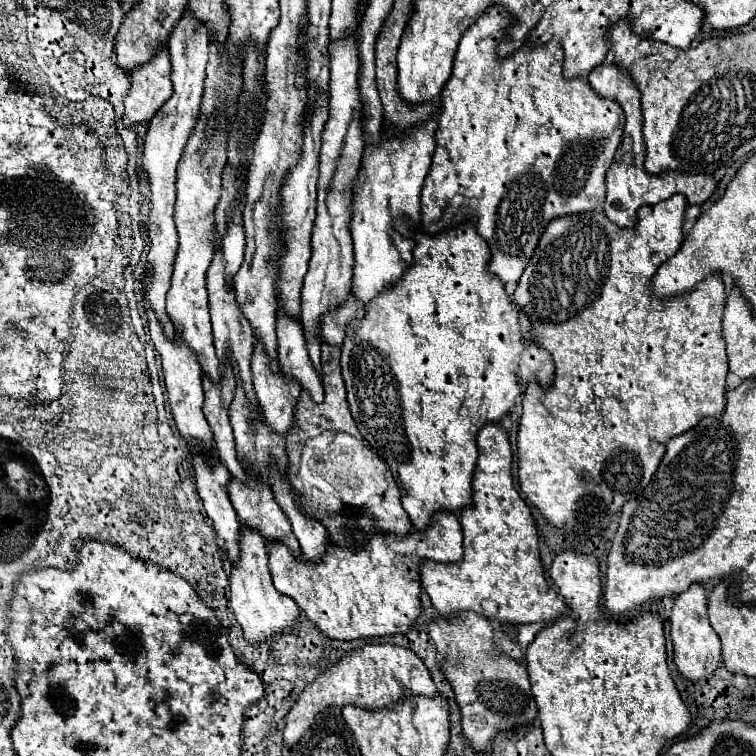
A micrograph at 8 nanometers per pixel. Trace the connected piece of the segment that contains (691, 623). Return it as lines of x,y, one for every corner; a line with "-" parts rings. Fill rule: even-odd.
690,584
686,592
680,592
674,598
674,608
670,616
670,636
674,642
674,664
688,680
704,680
710,678
712,672
720,664
720,644
718,634
712,630
708,622
708,598
702,584

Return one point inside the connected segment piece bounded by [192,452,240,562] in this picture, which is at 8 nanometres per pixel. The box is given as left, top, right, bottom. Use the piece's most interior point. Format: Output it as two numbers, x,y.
211,483

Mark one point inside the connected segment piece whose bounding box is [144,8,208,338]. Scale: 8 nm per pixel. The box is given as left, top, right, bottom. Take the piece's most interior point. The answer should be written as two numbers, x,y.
188,44

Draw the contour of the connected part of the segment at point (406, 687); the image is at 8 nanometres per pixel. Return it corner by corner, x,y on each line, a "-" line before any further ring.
374,642
366,644
338,658
332,666
322,670
312,684
308,684
302,690
294,708
290,708
290,712
286,714
284,742
288,746
294,746
310,730
320,710
328,706
342,708
344,704
356,704
368,710
376,710
392,706
398,700
412,694
424,694
424,696
436,694
436,686
430,678
430,672
418,658
418,654
414,654
410,648
396,644
374,644

